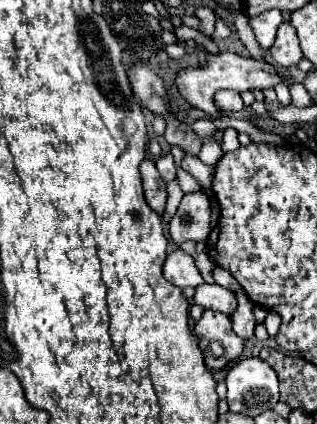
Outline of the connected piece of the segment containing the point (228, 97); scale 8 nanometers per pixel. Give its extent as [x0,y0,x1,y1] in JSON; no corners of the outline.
[214,91,244,111]

